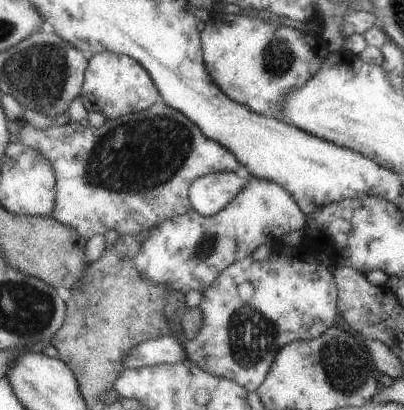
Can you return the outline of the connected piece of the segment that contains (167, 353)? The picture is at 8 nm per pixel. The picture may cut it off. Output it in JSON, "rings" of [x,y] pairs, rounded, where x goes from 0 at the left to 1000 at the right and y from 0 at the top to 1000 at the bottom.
{"rings":[[[413,815],[391,827],[344,837],[304,871],[302,893],[309,900],[337,900],[403,885],[436,885],[463,873],[443,834]]]}

